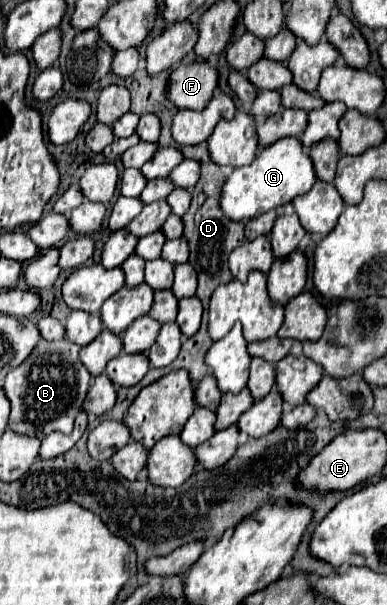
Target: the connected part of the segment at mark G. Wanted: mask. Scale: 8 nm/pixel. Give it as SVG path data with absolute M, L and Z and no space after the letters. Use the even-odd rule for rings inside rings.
M290 136L266 148L260 148L252 164L234 168L234 172L224 182L220 204L226 216L230 216L232 220L246 222L250 218L256 218L272 208L278 208L290 202L300 194L306 194L314 182L316 182L316 174L314 174L312 158L304 152L304 146L300 140Z

